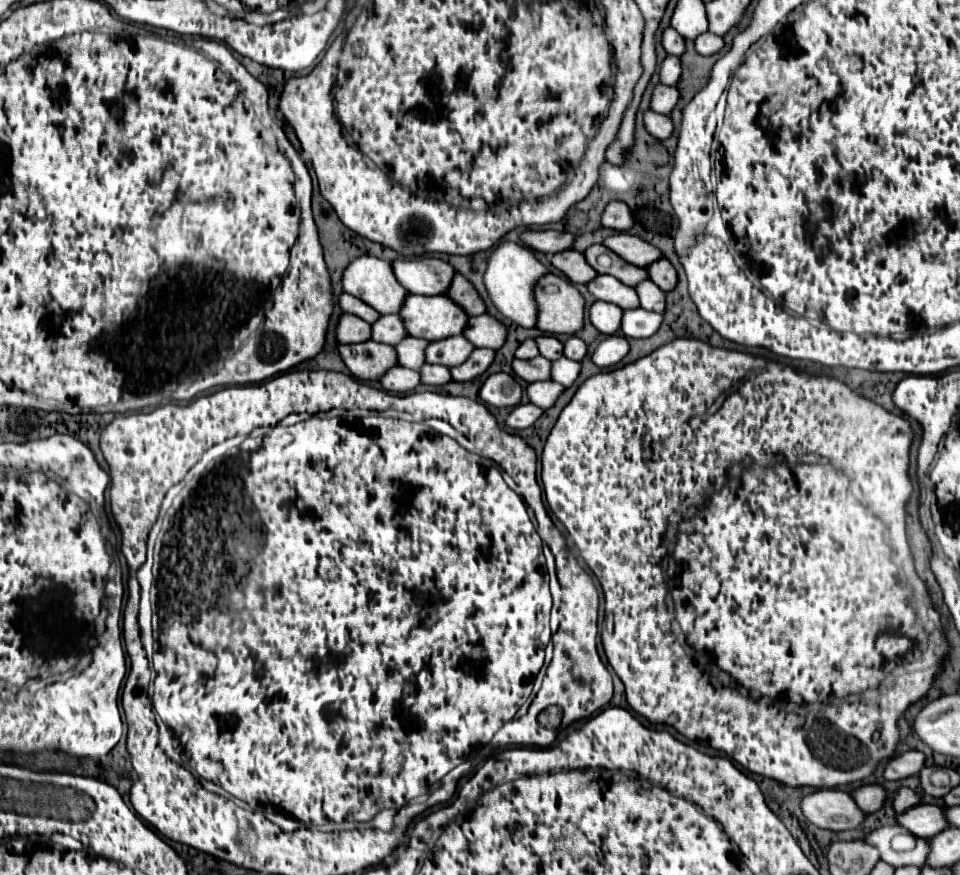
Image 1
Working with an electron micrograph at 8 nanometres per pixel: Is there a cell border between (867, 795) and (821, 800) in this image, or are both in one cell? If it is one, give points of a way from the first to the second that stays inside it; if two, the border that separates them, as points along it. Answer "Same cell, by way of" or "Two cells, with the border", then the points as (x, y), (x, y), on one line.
Two cells, with the border (850, 793), (853, 796), (855, 803), (857, 803), (857, 805), (866, 814), (869, 815)

